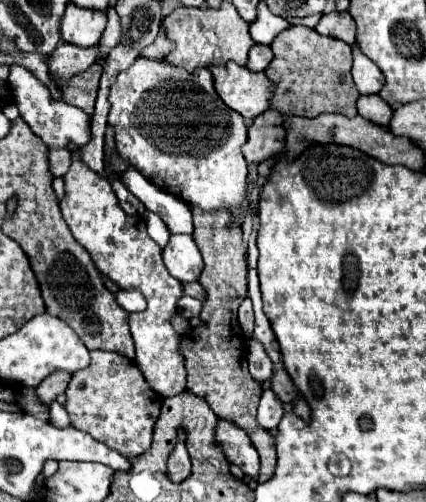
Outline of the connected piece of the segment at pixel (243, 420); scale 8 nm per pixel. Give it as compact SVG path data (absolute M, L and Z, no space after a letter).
M190 205L194 215L194 241L204 257L204 269L198 283L206 289L206 299L202 303L200 325L186 331L180 337L180 351L186 359L188 371L188 391L202 397L210 409L226 421L238 423L252 439L260 453L260 477L258 483L268 481L276 469L276 447L270 431L258 425L256 409L262 395L262 383L252 379L246 361L246 337L238 325L238 307L246 299L248 291L248 263L242 241L240 221L228 211L202 213L198 207Z

